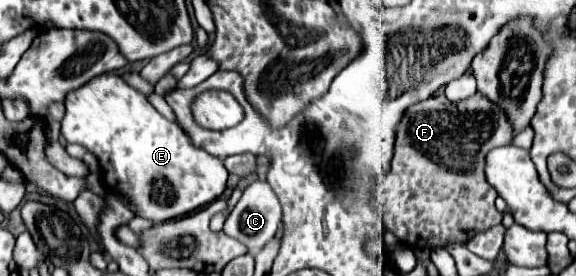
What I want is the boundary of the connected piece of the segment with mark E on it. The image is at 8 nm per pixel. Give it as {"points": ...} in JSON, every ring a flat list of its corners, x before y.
{"points":[[117,74,95,76,95,78,89,80,85,86,81,86,81,88,69,92,69,96,65,98,65,116,63,116,63,120,61,120,61,136,63,136,63,140,65,140,67,144,81,144,81,146,85,146,85,148,99,160,101,180,103,180,105,188,111,190,111,192,115,192,115,194,119,194,121,198,127,198,127,200,137,208,137,210,135,210,135,216,147,218,147,220,151,220,153,224,161,224,161,222,165,222,165,220,173,220,173,218,185,216,185,214,189,214,189,212,193,212,193,210,197,210,197,208,201,208,201,206,213,202,215,198,219,198,219,196,223,194,225,184,227,184,227,170,225,170,223,162,221,162,219,158,213,158,213,156,207,154,205,150,195,148,193,142,191,142,189,136,181,130,179,124,169,122,167,118,163,118,163,116,151,106,151,102,147,100,145,94,141,94,139,90,135,90,133,86,129,86,129,84,127,84,121,76,117,76]]}

